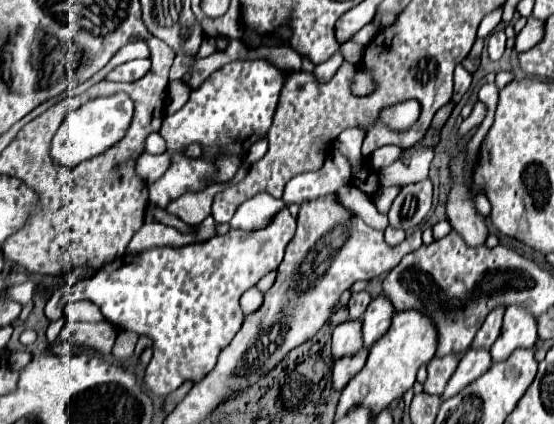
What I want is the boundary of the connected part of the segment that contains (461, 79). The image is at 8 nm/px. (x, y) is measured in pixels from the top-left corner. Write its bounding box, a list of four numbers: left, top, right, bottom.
[453,63,471,101]

